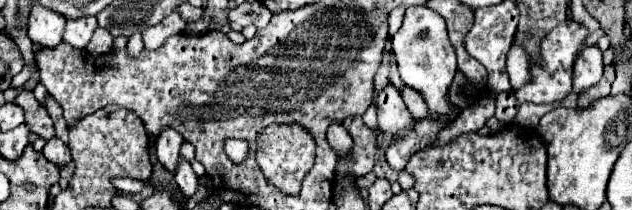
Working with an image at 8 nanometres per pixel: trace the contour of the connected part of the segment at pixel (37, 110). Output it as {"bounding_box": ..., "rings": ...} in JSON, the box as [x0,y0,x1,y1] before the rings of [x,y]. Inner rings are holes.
{"bounding_box":[16,90,54,140],"rings":[[[22,90],[16,98],[16,104],[24,108],[26,112],[26,124],[30,126],[30,130],[34,134],[38,134],[44,140],[50,140],[54,136],[54,122],[48,116],[46,108],[34,98],[34,94],[30,90]]]}

